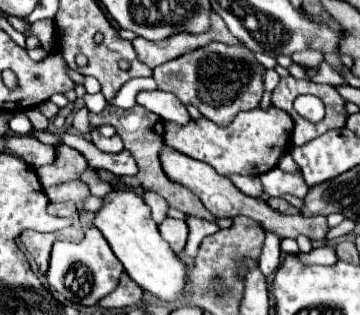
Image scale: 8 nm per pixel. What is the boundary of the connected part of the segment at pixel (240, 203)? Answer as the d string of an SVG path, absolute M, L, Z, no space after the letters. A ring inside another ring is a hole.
M164 145L162 153L160 153L160 165L166 173L166 177L170 177L170 181L184 185L186 189L190 189L194 195L200 197L200 201L204 203L204 207L216 217L236 217L236 215L246 215L254 221L258 221L258 225L262 225L264 231L270 231L278 237L290 237L296 239L298 235L306 235L314 241L324 241L328 235L328 223L326 217L304 217L304 215L284 215L280 211L274 211L268 203L264 203L262 199L256 197L248 197L244 195L228 177L222 177L220 173L214 173L214 169L210 169L210 165L206 163L198 163L194 159L190 159L188 155L182 155L180 151Z

